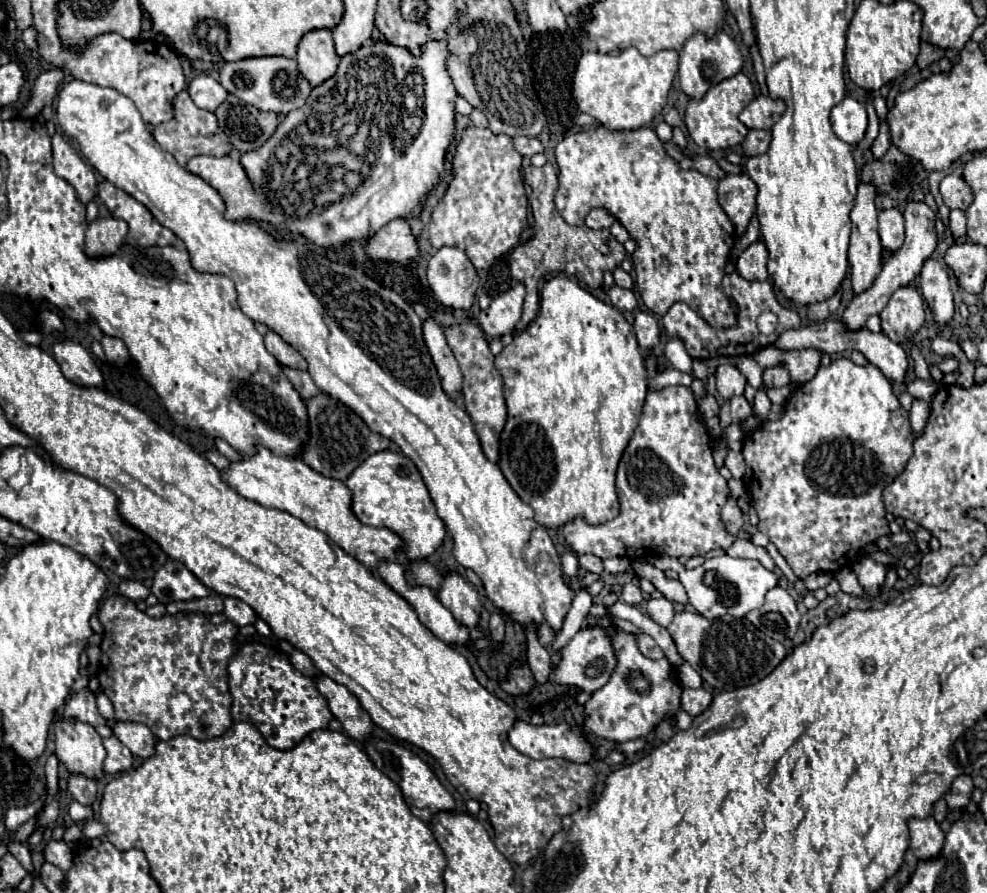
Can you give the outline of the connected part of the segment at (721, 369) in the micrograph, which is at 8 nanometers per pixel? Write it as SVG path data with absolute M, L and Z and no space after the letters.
M719 365L715 377L717 377L717 391L723 399L731 399L733 395L743 395L743 387L747 381L735 365Z

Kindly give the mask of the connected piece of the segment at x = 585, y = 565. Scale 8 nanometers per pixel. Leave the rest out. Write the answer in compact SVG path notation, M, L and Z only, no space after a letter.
M581 555L579 557L579 567L583 571L591 571L591 573L601 573L603 571L603 561L595 555Z

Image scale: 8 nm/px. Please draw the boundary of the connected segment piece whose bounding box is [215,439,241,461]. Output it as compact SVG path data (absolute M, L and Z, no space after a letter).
M217 439L215 445L217 445L217 451L219 451L221 455L225 455L229 461L241 461L241 455L239 455L231 445L227 445L223 439Z

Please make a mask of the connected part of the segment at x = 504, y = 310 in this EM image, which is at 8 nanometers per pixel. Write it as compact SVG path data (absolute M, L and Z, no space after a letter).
M517 283L507 293L501 293L489 309L483 309L479 323L487 337L503 337L515 329L515 323L521 319L525 299L525 285Z

